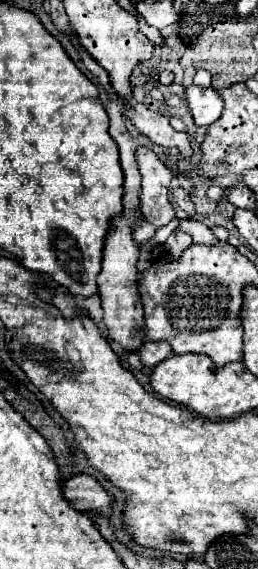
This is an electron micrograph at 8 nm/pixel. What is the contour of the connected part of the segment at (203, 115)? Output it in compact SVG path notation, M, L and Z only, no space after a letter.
M187 87L187 101L191 115L195 119L195 125L211 125L219 119L223 111L223 99L213 87Z

